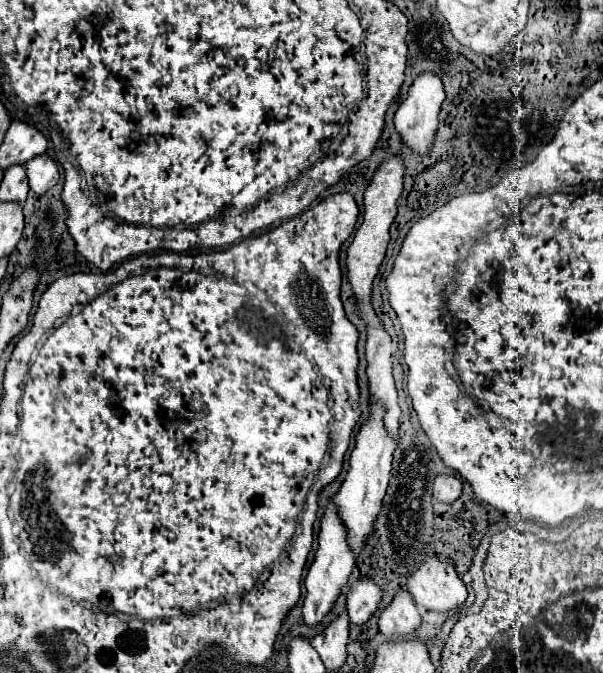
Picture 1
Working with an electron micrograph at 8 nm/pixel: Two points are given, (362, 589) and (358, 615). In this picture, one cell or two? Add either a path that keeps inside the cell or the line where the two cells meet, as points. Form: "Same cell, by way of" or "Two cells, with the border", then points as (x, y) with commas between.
Same cell, by way of (353, 614)

